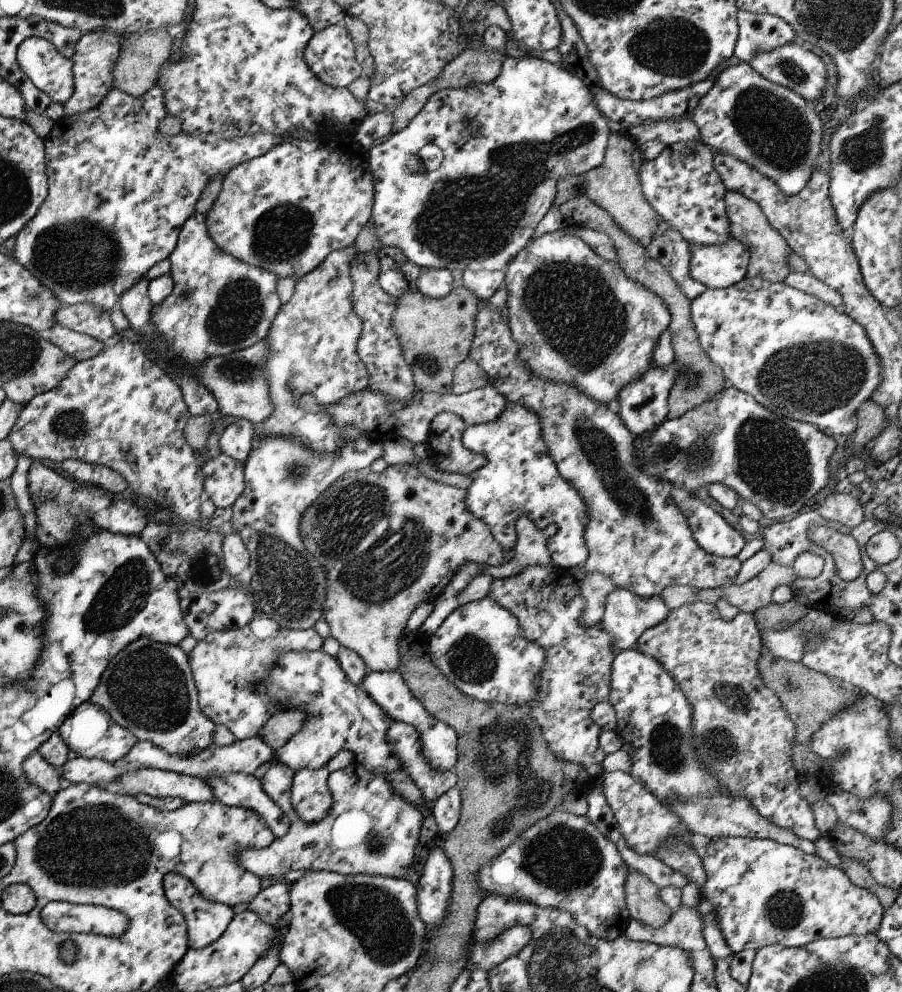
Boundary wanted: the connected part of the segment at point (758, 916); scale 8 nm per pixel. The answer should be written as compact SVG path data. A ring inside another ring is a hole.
M719 837L711 840L710 844L705 848L704 857L701 858L701 861L706 873L706 880L701 886L700 898L703 897L706 899L715 909L715 919L719 924L720 932L734 955L742 952L744 949L757 951L762 947L775 945L776 943L787 947L799 947L818 939L877 933L880 928L885 910L874 894L870 893L869 890L852 884L847 874L843 870L840 870L840 868L836 868L835 864L827 863L825 860L820 859L818 855L806 854L792 845L783 845L772 839L761 839L758 837Z

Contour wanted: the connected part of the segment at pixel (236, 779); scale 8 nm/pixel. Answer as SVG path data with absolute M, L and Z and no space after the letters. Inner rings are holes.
M247 772L201 778L214 789L215 800L231 807L255 809L271 826L276 838L287 834L288 815L263 791L262 780Z

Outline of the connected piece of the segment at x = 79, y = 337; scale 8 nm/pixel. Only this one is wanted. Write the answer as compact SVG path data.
M60 324L51 328L50 342L59 345L65 353L73 356L77 361L85 361L94 358L101 353L106 343L93 339L84 333L78 333Z

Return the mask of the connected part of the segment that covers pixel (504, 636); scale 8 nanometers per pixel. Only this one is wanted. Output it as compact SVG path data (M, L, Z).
M490 597L456 607L430 637L428 654L434 666L438 667L458 690L479 701L498 701L522 707L528 706L534 699L539 699L539 676L546 668L546 649L524 638L518 618Z

